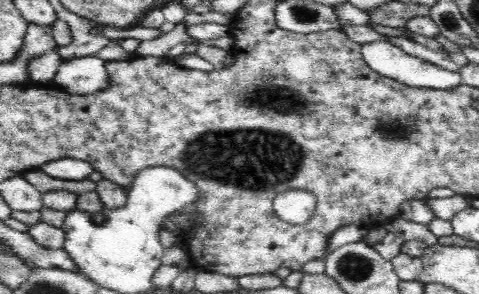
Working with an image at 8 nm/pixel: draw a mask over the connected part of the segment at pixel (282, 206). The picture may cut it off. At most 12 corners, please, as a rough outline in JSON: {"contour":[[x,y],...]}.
{"contour":[[313,193],[276,195],[273,214],[291,226],[311,220]]}

